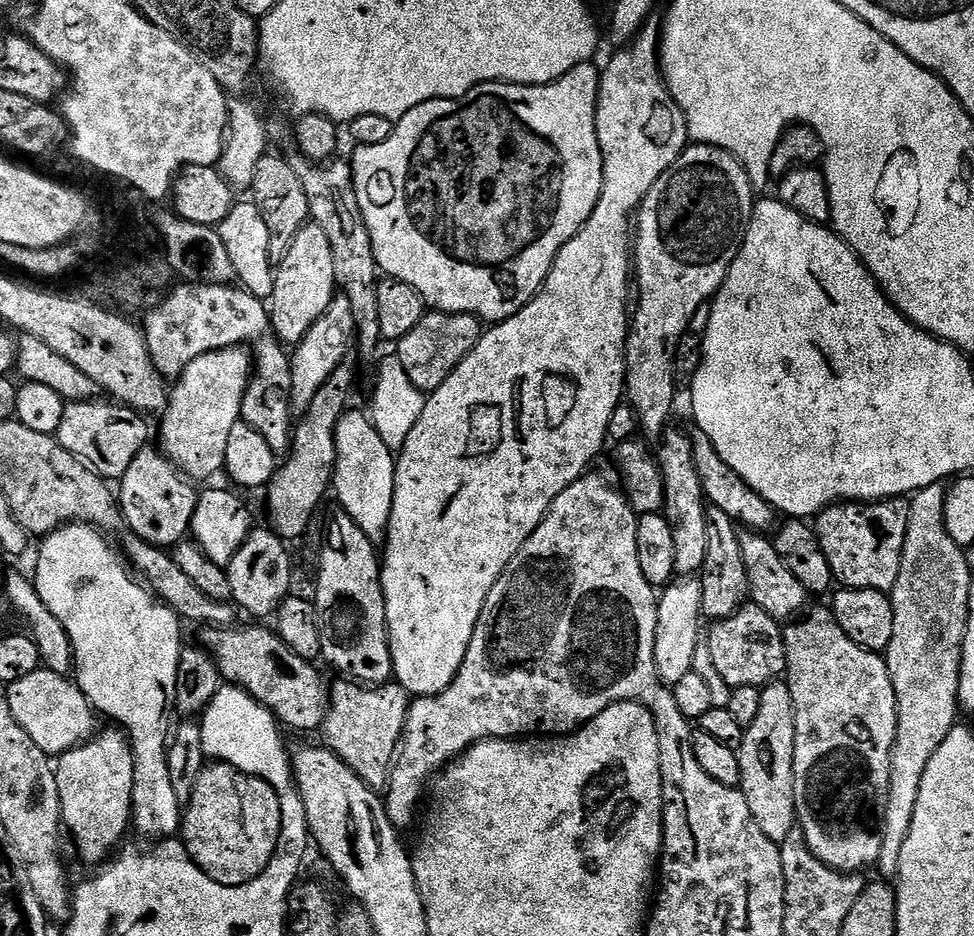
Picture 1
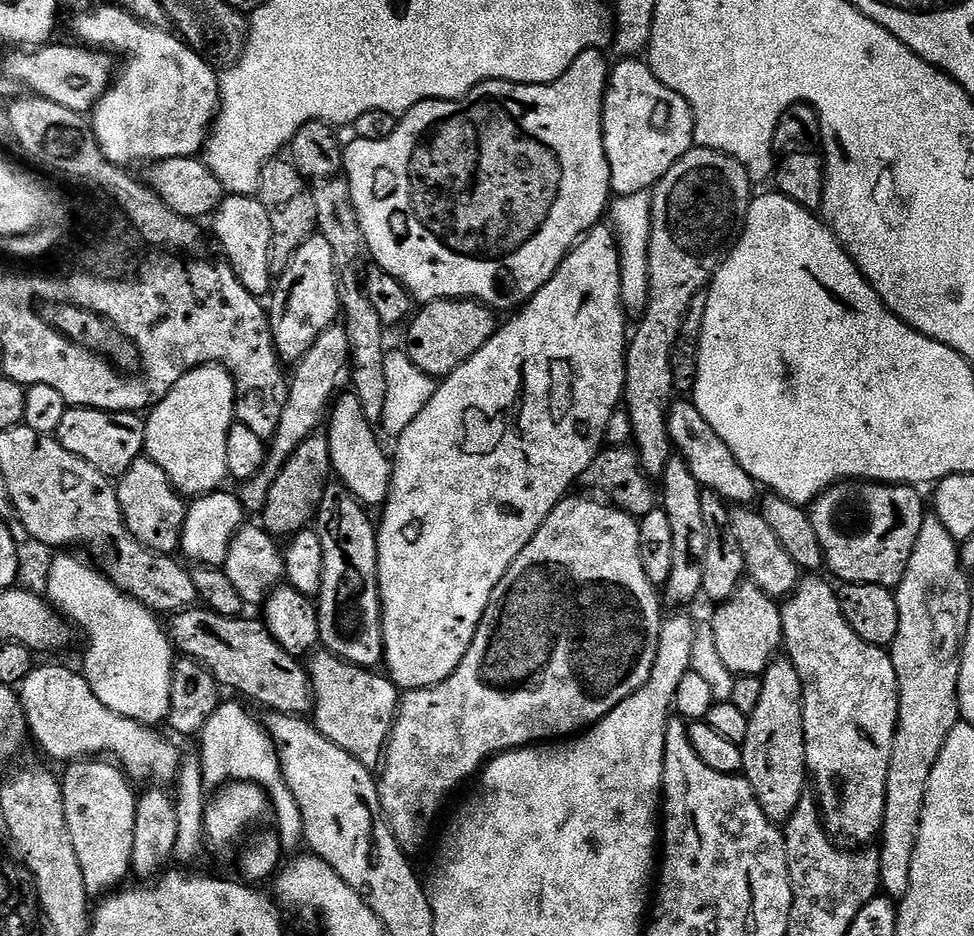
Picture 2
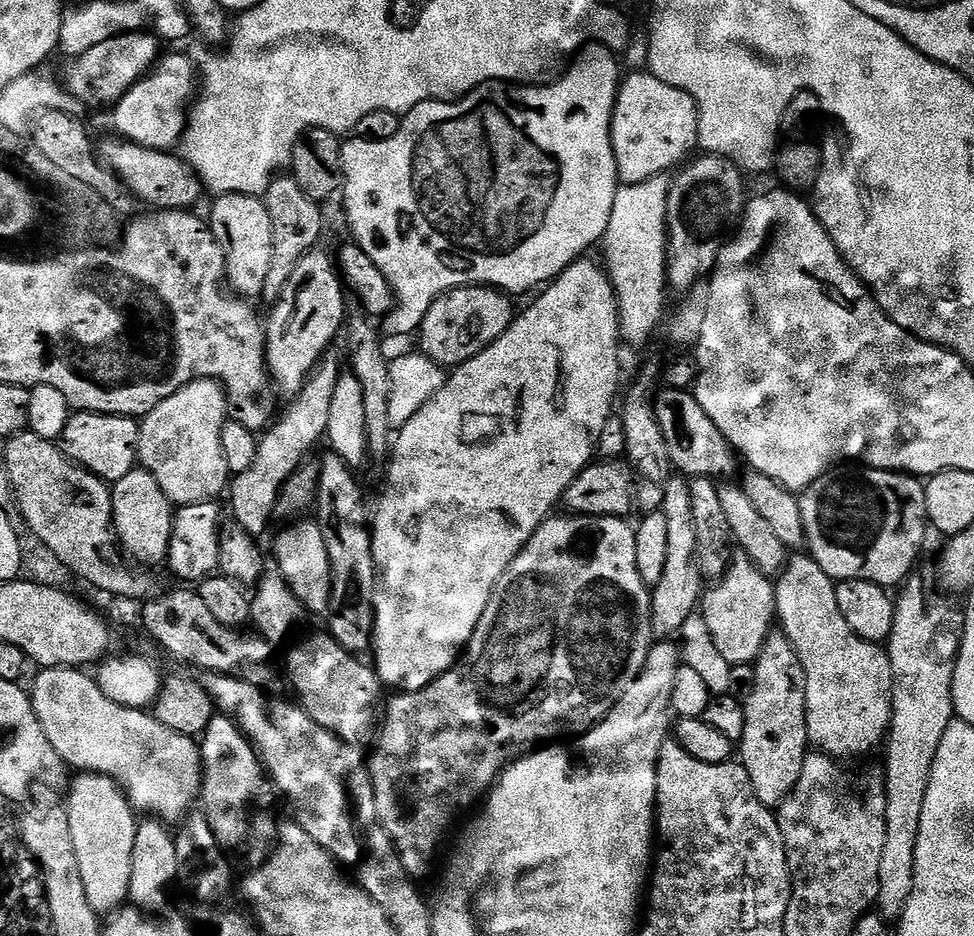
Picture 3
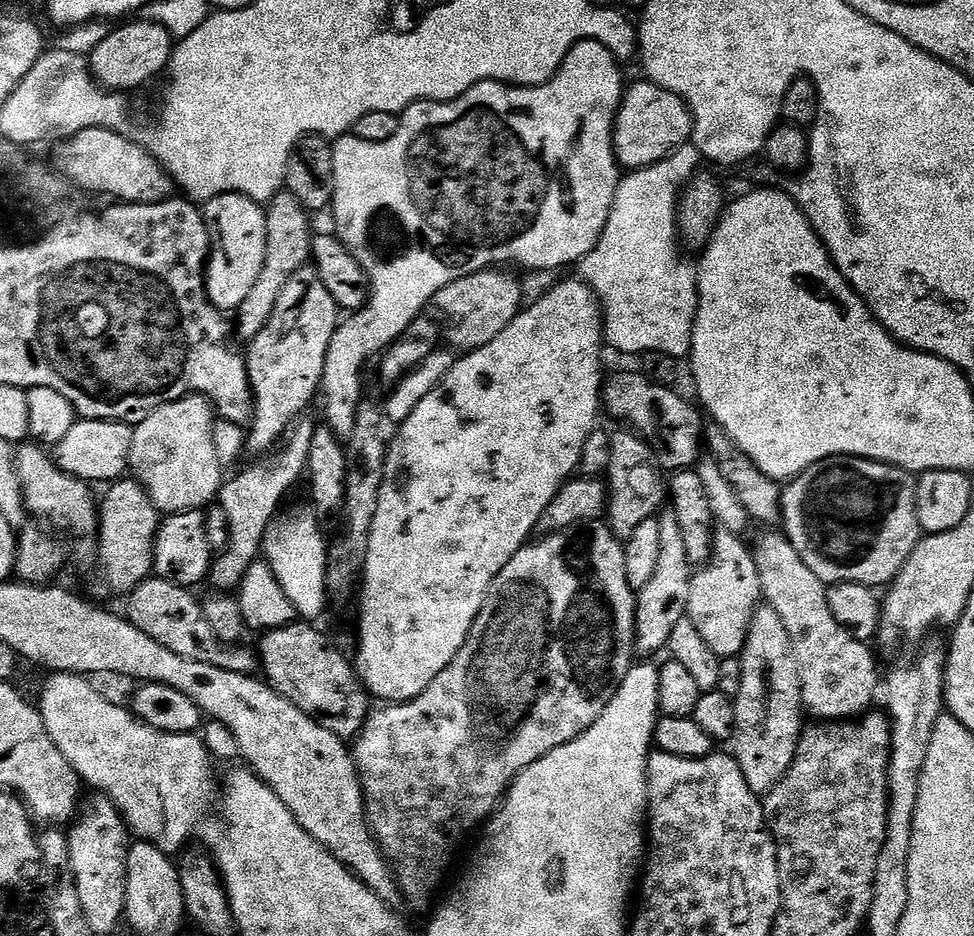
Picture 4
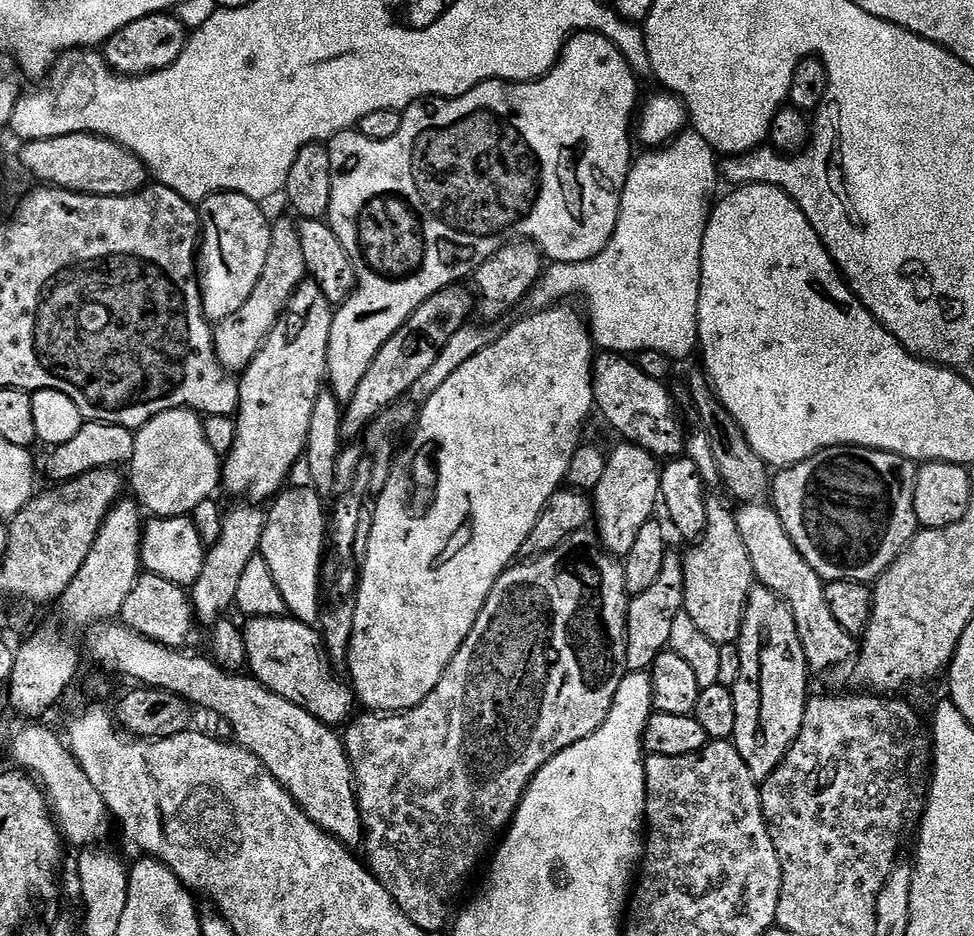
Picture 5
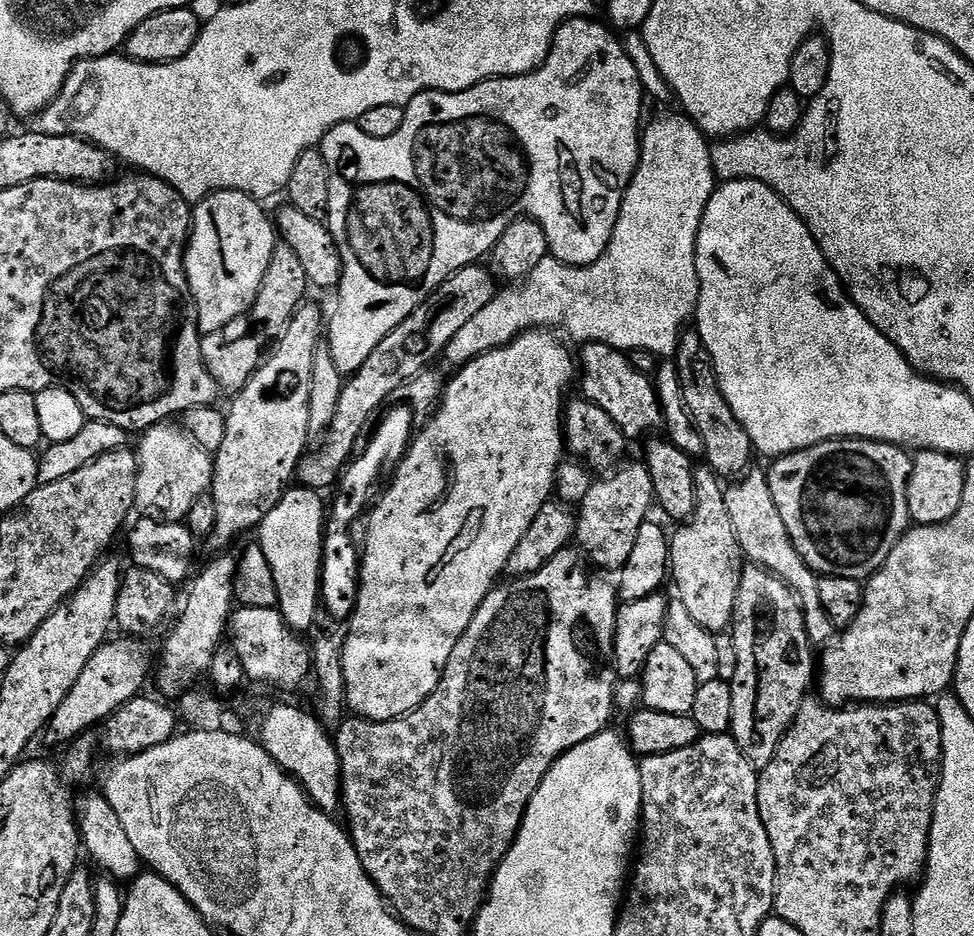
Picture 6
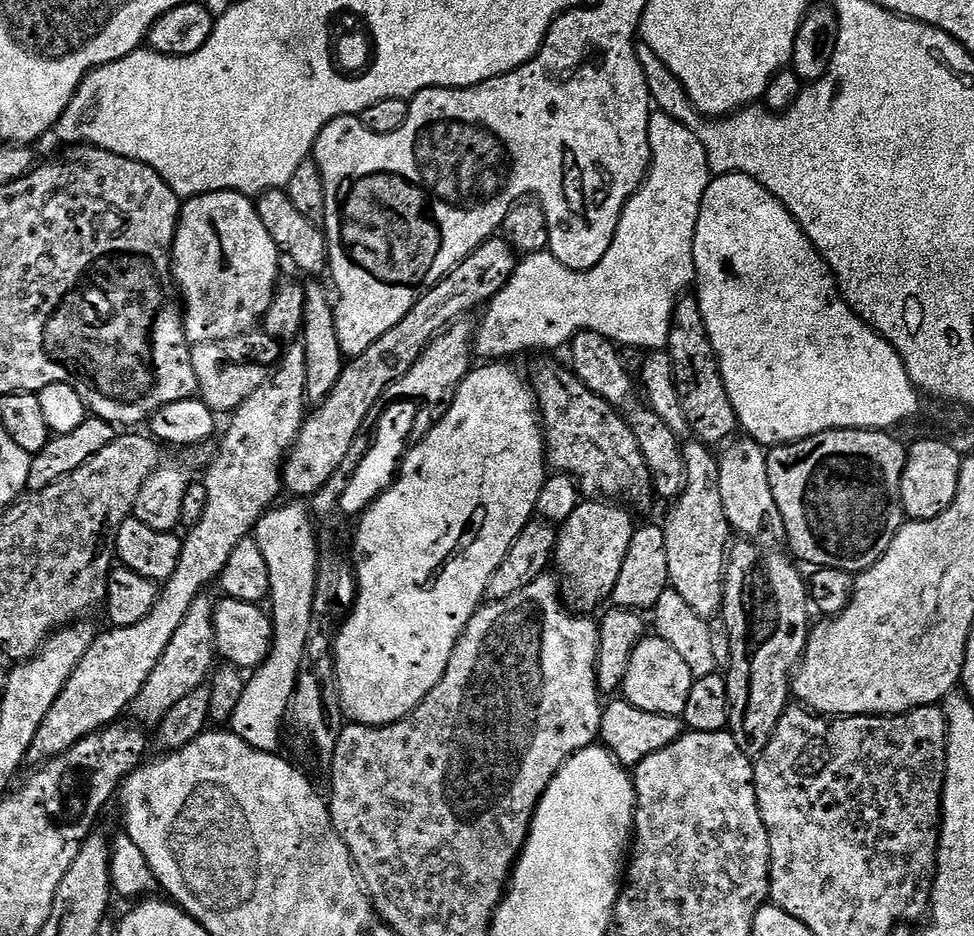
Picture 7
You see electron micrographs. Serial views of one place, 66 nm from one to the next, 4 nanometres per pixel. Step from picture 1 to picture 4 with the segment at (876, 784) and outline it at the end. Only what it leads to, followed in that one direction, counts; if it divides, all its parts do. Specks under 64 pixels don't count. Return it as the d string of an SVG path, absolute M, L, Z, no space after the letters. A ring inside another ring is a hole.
M768 530L768 533L761 538L757 544L754 544L754 555L756 557L756 565L758 566L758 572L760 574L760 590L763 599L774 609L778 610L778 614L782 618L782 622L786 622L786 630L790 634L790 638L794 642L794 650L796 656L800 660L800 677L804 683L804 707L809 713L812 712L813 717L825 718L830 722L840 722L845 718L856 718L861 714L867 713L869 709L873 707L872 699L876 696L876 691L881 691L882 688L882 672L880 676L880 668L876 665L876 660L872 657L872 652L868 649L869 645L865 641L860 640L858 637L853 636L847 629L840 624L838 618L834 616L831 610L830 602L828 601L828 588L825 581L821 580L818 574L814 574L814 570L810 570L810 566L806 564L804 559L798 554L798 550L789 542L787 535L780 530Z

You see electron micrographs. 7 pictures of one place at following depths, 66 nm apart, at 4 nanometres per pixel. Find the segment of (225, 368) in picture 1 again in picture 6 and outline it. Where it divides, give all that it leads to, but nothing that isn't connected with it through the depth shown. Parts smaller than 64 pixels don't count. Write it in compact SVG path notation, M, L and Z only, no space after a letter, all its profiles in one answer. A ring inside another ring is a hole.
M176 422L155 424L139 437L138 447L138 478L136 479L136 506L135 511L141 517L162 522L174 522L175 524L187 521L194 502L202 498L202 494L209 491L212 486L213 457L202 445L192 439L191 434L184 431L183 427Z

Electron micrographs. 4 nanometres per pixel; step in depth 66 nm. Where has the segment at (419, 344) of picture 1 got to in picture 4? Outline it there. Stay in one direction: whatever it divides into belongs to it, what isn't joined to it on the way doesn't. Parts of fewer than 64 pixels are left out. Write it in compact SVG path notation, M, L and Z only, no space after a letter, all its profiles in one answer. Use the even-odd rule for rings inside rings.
M484 268L438 290L434 304L440 307L444 315L446 340L453 344L449 344L453 349L471 350L494 342L494 338L498 338L498 334L502 334L502 330L506 330L506 326L510 326L510 322L514 322L514 318L521 312L525 303L524 288L510 273L504 271L508 270Z

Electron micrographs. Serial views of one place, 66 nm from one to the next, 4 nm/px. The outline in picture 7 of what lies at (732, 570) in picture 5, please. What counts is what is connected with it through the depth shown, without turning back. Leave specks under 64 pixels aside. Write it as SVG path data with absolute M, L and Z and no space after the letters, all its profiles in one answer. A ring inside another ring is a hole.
M684 444L686 486L671 505L668 521L662 527L666 538L666 566L668 583L682 594L703 620L719 617L724 607L724 572L728 569L730 529L726 510L722 510L722 490L718 490L720 461L717 453L707 444Z

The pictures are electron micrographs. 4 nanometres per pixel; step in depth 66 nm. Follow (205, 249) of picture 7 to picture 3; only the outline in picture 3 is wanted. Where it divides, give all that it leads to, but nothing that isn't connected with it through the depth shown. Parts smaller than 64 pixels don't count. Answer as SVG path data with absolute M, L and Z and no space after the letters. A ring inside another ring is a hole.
M220 194L212 204L210 227L224 248L226 280L241 297L259 297L266 286L266 274L270 274L270 254L274 246L274 226L270 226L270 210L263 199L246 194Z

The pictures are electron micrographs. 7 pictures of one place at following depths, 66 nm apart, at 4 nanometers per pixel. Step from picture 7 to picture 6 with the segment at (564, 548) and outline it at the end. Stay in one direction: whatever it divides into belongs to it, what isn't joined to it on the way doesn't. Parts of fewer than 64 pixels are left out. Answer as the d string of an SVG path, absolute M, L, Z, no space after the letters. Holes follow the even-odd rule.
M643 462L628 463L621 463L615 470L609 471L605 475L608 476L605 480L597 479L590 486L584 503L578 508L575 539L578 541L579 547L586 553L587 559L600 570L623 568L626 558L630 558L630 553L634 550L638 530L642 530L642 526L649 519L648 511L654 508L654 482L650 482L648 467Z

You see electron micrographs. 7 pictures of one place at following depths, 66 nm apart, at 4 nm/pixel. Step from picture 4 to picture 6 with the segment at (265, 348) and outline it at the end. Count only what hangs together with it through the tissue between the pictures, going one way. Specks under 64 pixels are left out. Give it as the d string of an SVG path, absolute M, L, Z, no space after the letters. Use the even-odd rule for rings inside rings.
M311 302L301 304L279 333L280 341L277 342L276 349L274 344L270 355L261 363L250 382L246 382L241 392L231 397L232 405L226 408L226 438L222 438L222 446L214 453L212 466L210 491L214 506L218 506L218 520L212 535L206 540L206 544L216 548L212 550L231 549L228 547L232 540L238 539L243 532L258 529L293 483L300 462L310 448L310 382L314 375L314 354L321 347L325 324L326 316L320 313L318 305Z

